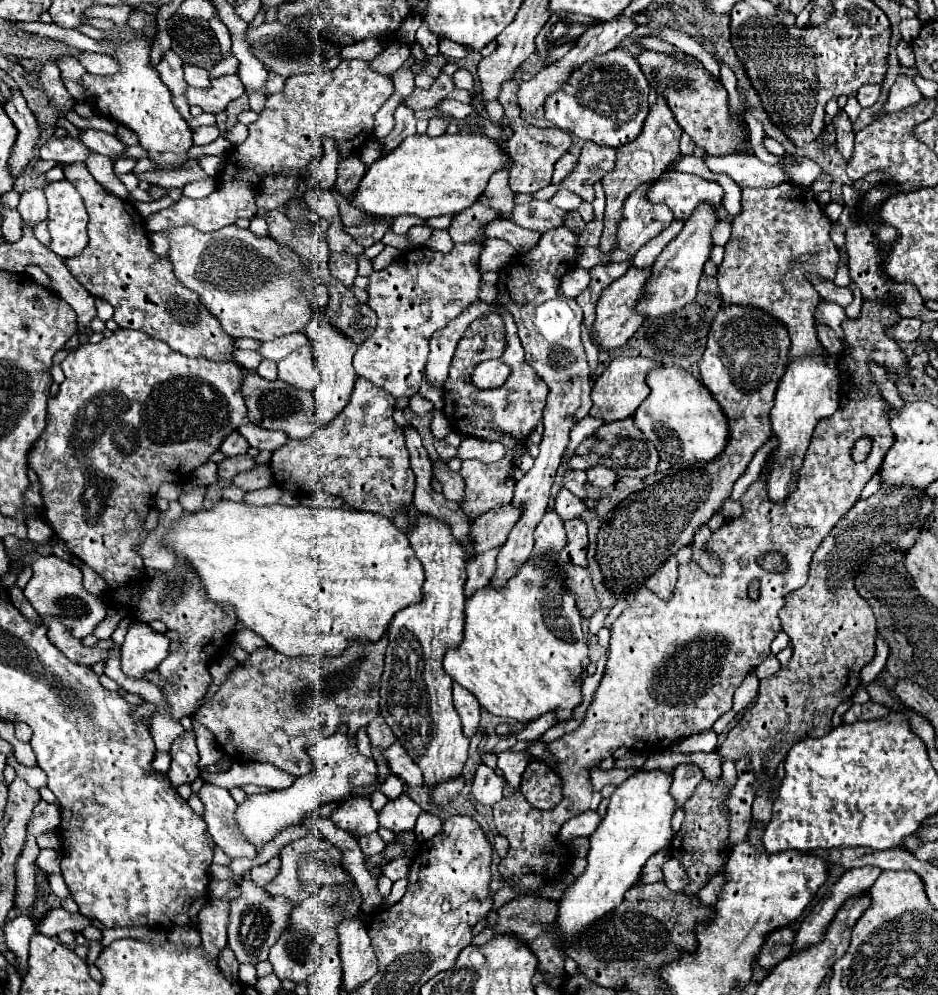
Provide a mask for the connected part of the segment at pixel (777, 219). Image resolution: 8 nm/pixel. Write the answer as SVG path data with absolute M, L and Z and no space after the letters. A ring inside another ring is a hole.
M778 184L774 188L744 188L742 190L742 212L732 218L732 236L726 242L724 260L718 266L718 288L724 304L746 304L770 314L790 334L790 360L820 356L830 368L838 368L838 358L830 356L820 344L814 324L814 308L820 302L820 294L808 280L806 272L816 272L820 278L834 278L838 266L838 250L830 238L832 222L822 212L820 204L814 200L814 192L796 184ZM806 252L818 252L814 260L798 262Z

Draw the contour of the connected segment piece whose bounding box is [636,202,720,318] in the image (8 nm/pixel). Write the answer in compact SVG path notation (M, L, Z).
M702 202L696 206L694 214L684 222L682 232L670 240L664 250L658 254L656 262L652 264L652 276L644 286L642 298L636 304L636 312L646 316L646 318L656 318L656 316L664 316L670 314L678 308L684 308L686 304L690 304L696 296L698 290L698 280L702 276L704 264L710 258L710 250L712 250L712 230L716 228L716 224L720 222L716 218L716 212L720 210L720 206Z

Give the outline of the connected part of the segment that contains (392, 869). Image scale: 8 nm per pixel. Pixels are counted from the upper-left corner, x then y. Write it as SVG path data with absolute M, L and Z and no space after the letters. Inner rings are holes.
M400 857L389 862L383 868L383 875L390 878L393 882L401 878L406 878L410 872L411 860L407 857Z

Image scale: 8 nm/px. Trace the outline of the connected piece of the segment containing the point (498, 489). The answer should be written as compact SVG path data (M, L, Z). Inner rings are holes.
M510 454L494 464L482 464L478 460L462 462L460 476L466 482L466 490L458 506L470 520L478 518L488 510L510 504L516 484L516 480L510 474L510 466Z

